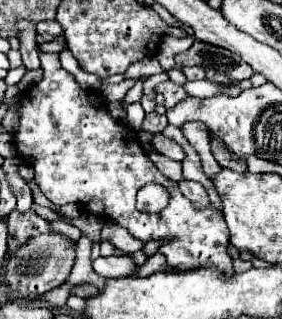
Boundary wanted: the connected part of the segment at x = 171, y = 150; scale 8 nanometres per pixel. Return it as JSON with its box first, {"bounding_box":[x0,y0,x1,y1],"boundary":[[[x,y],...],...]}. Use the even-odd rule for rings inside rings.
{"bounding_box":[152,134,186,162],"boundary":[[[154,134],[152,136],[152,146],[156,148],[156,152],[160,152],[160,154],[172,158],[172,160],[178,160],[178,162],[182,162],[184,156],[186,156],[184,150],[174,140],[166,138],[164,134]]]}

